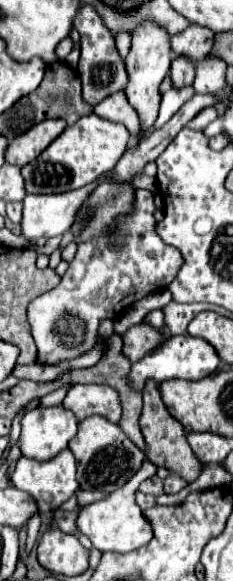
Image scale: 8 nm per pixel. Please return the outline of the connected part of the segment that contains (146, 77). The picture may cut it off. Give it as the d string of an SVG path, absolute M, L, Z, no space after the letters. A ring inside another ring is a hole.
M140 22L136 26L136 32L132 34L132 46L126 56L126 68L128 68L128 86L126 86L126 98L134 106L134 110L140 116L142 130L150 132L152 124L158 116L158 106L160 106L160 82L170 70L172 62L172 50L168 50L168 34L156 26L156 22Z

